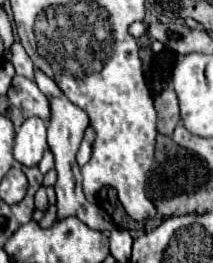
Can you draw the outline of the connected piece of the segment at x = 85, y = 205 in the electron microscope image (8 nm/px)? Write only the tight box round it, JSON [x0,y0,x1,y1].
[34,70,114,230]

